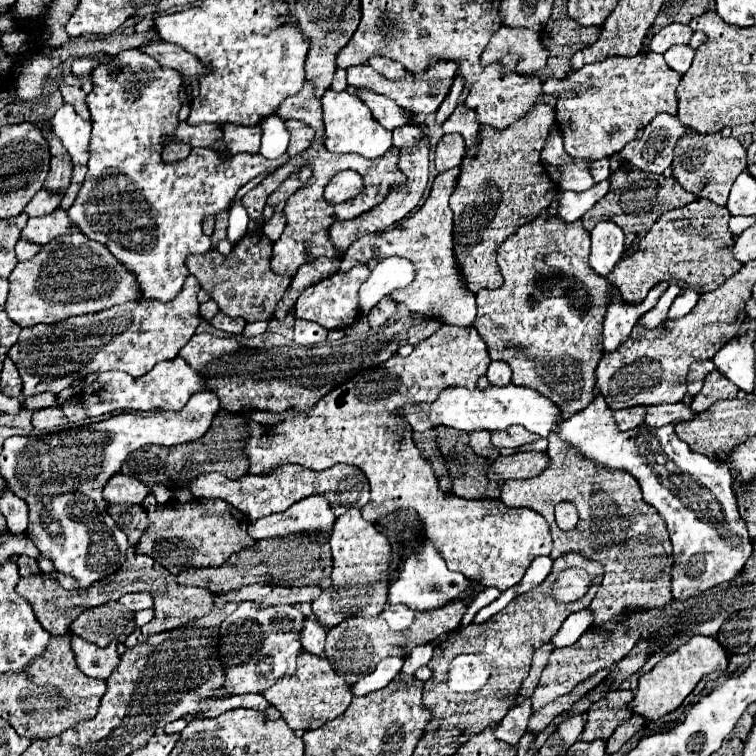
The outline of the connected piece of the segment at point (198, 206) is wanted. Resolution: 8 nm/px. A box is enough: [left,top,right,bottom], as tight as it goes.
[67,50,287,302]

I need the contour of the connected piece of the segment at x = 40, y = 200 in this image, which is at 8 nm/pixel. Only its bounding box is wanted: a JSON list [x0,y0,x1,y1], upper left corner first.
[25,190,61,216]

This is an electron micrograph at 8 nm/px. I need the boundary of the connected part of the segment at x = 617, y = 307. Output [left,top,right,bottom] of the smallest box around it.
[603,282,669,352]

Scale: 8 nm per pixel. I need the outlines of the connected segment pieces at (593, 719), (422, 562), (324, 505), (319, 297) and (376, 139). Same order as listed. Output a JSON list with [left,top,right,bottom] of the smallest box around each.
[[581,690,633,740],[387,542,477,612],[249,496,335,540],[295,264,371,330],[321,89,391,160]]

